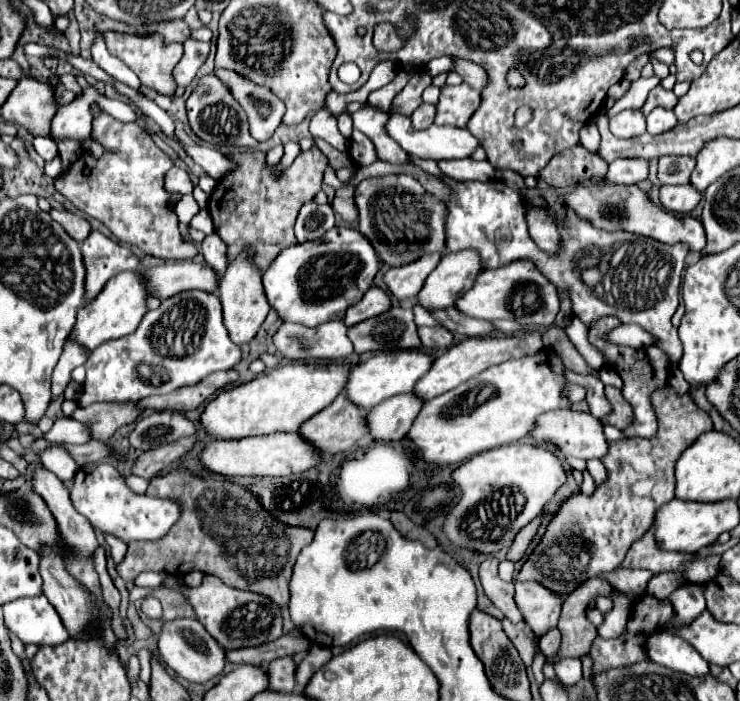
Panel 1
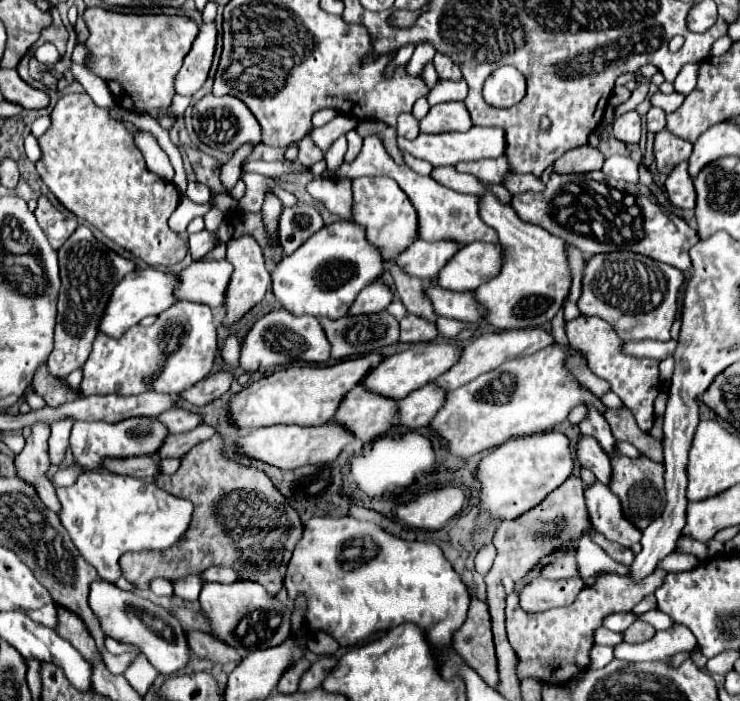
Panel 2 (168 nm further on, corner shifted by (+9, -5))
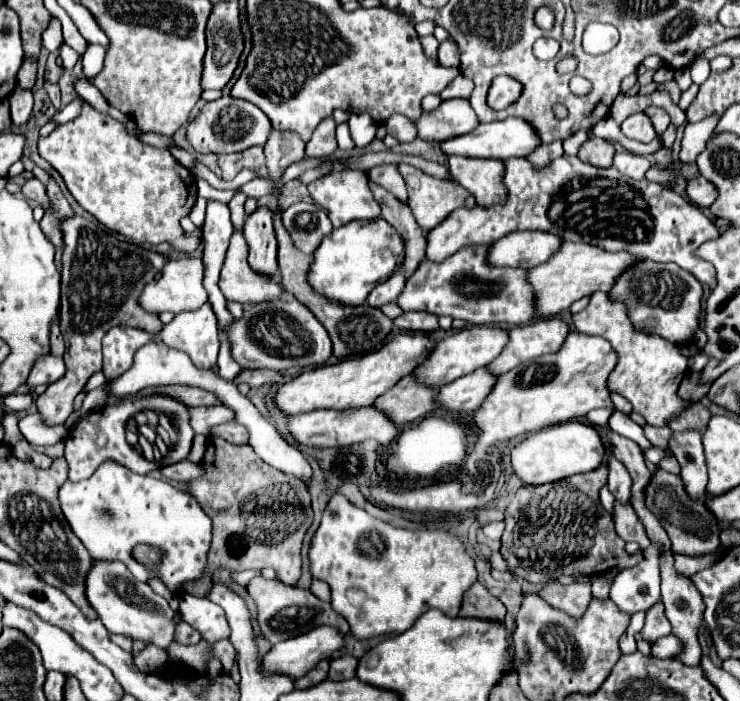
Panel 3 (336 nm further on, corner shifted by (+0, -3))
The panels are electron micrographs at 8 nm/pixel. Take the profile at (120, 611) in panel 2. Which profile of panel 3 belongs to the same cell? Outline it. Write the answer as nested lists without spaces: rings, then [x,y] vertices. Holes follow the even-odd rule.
[[[95,561],[91,573],[87,575],[87,599],[103,621],[105,629],[113,635],[127,635],[133,641],[143,641],[147,645],[157,645],[169,649],[175,643],[175,611],[169,603],[151,591],[147,583],[135,581],[123,563]]]

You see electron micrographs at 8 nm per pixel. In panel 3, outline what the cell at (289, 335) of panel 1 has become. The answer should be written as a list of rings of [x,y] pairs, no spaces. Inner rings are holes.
[[[279,299],[275,303],[265,301],[257,305],[247,305],[245,315],[241,321],[233,321],[233,325],[227,329],[229,341],[231,341],[231,355],[243,369],[273,369],[273,371],[285,371],[289,367],[315,367],[323,365],[331,359],[333,347],[331,339],[325,331],[325,327],[319,323],[319,319],[299,301],[285,301]]]

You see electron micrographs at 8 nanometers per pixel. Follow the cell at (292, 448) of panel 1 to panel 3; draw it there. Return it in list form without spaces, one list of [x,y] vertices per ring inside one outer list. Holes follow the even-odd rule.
[[[361,407],[361,409],[347,409],[347,411],[311,411],[311,413],[303,413],[303,415],[295,415],[289,417],[289,433],[295,439],[295,443],[299,445],[307,445],[307,447],[333,447],[333,449],[341,449],[341,447],[349,447],[367,439],[375,439],[381,445],[389,445],[399,429],[383,415],[379,413],[375,407]]]

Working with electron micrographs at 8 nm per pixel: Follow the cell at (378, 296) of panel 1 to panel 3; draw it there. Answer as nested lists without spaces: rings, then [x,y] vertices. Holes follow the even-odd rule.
[[[401,271],[393,273],[387,281],[379,283],[367,297],[367,305],[371,307],[383,307],[387,303],[395,303],[401,291],[405,289],[405,277]]]

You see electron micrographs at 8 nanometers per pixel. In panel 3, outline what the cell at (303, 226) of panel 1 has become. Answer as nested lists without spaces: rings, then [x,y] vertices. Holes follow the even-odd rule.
[[[299,201],[283,211],[283,223],[295,241],[295,247],[311,255],[333,225],[327,213],[311,201]]]

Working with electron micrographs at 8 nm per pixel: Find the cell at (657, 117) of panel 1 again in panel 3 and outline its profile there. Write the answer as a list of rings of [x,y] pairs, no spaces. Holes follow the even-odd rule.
[[[651,107],[645,113],[651,117],[651,123],[653,123],[655,131],[659,135],[663,135],[663,131],[669,127],[669,115],[667,115],[667,111],[663,107]]]

